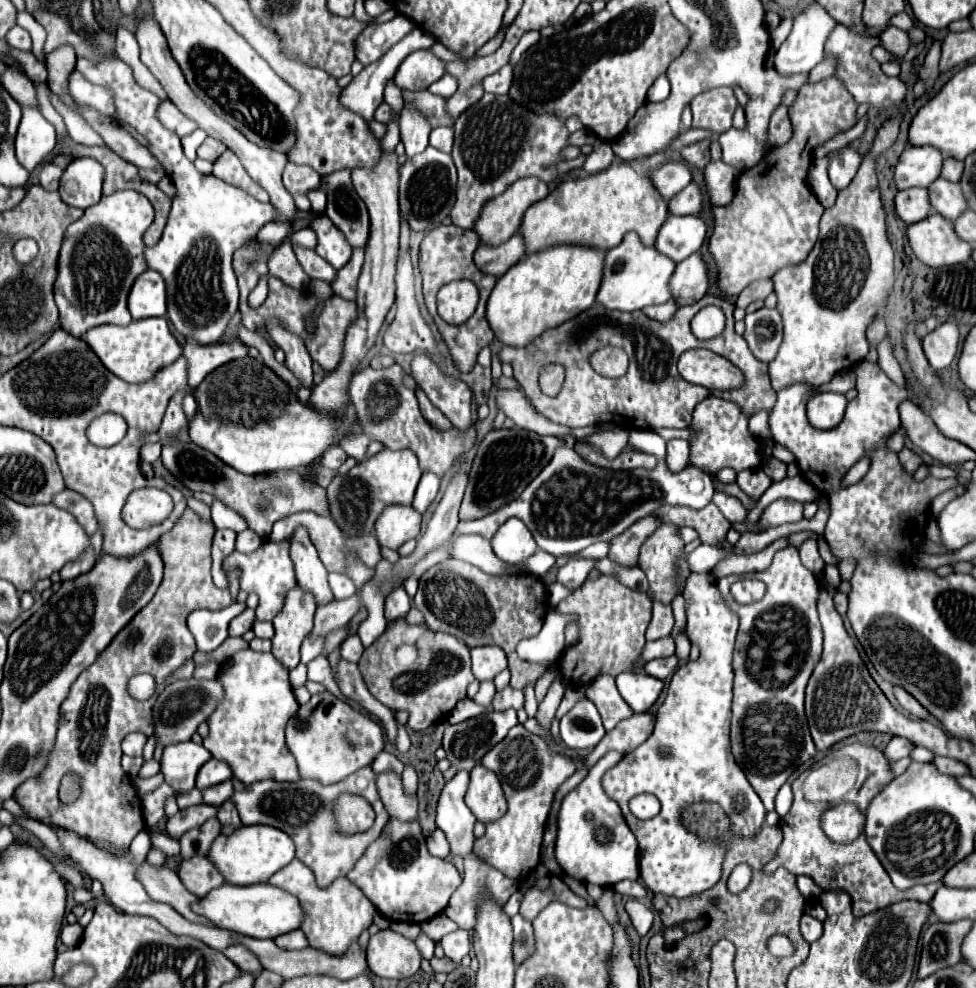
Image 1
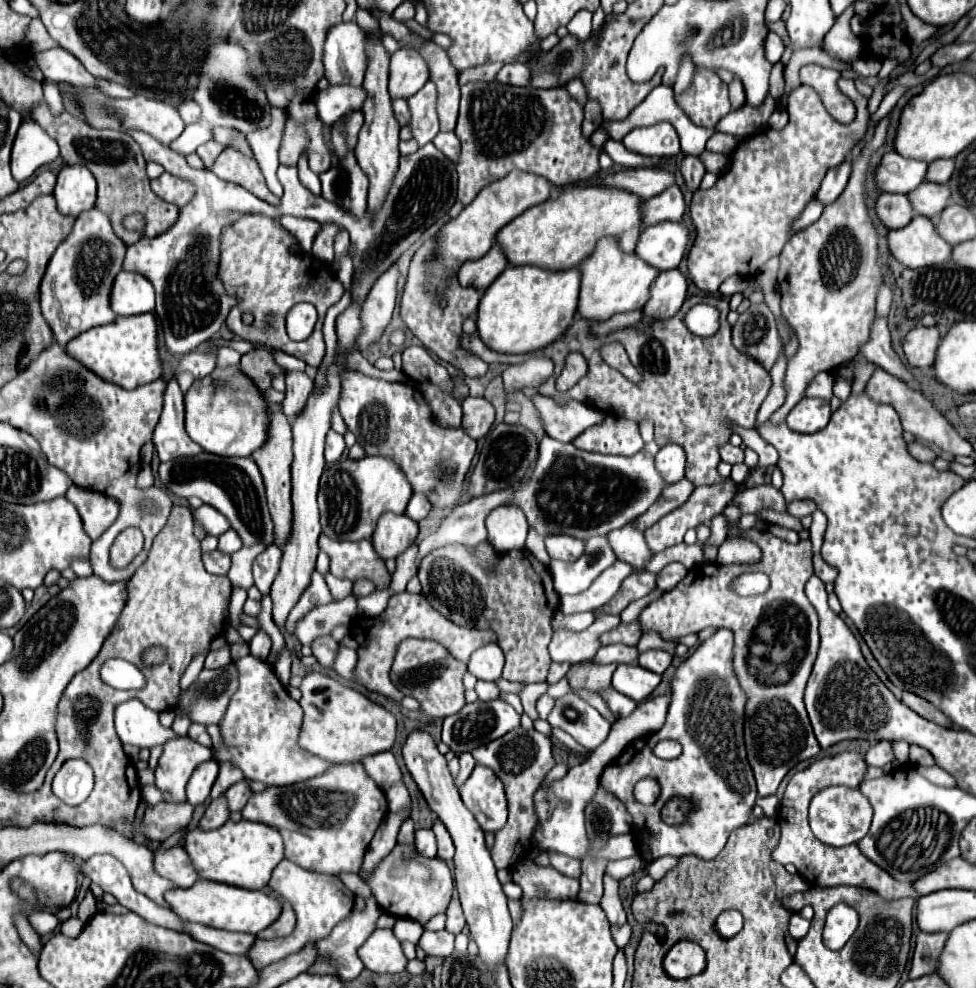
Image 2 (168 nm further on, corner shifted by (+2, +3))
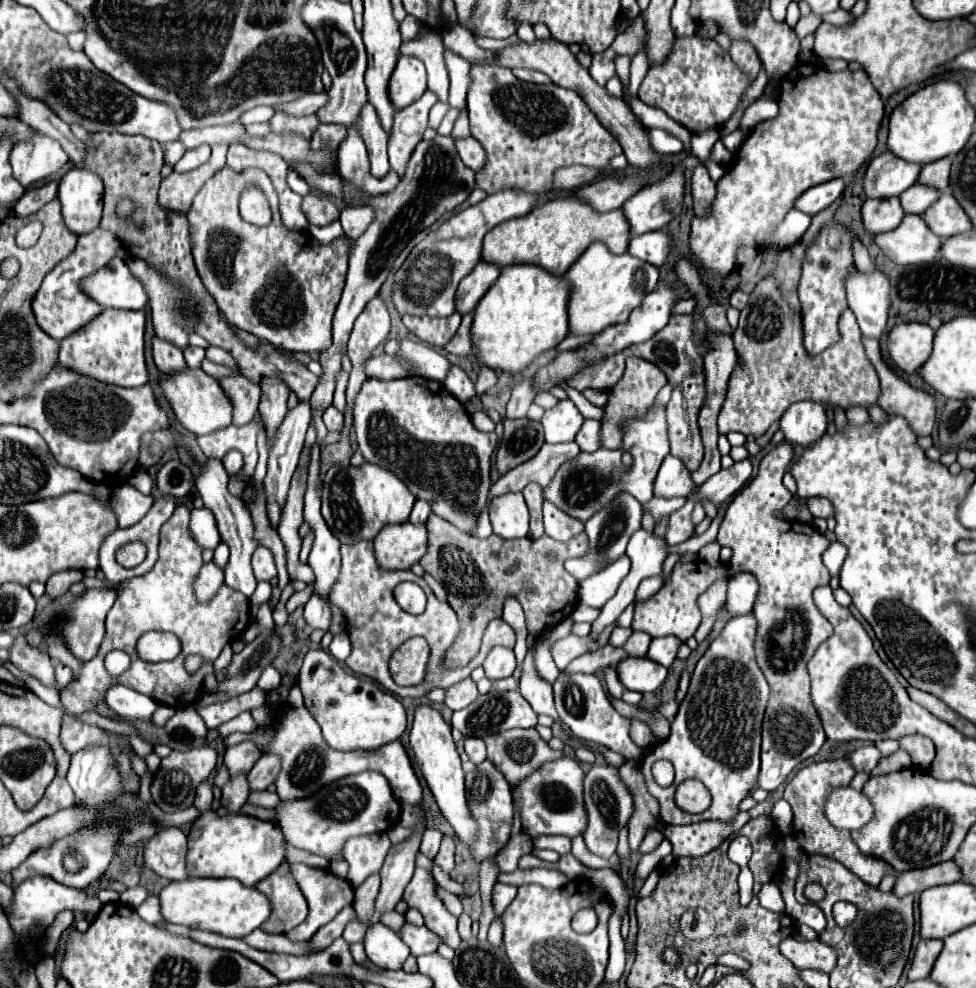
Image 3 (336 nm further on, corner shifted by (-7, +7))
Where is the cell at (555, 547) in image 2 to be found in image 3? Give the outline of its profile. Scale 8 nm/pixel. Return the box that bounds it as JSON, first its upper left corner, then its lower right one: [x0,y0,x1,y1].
[543,501,583,541]

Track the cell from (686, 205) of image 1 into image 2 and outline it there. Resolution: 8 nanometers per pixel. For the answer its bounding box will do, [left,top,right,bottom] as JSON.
[642,185,686,227]

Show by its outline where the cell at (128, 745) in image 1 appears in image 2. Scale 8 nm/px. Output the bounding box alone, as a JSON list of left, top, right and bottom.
[114,699,178,749]

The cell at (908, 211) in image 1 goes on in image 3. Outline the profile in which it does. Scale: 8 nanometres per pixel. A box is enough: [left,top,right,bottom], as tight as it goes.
[863,197,905,233]

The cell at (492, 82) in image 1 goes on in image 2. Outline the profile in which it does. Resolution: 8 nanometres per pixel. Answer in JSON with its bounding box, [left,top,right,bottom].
[496,63,530,87]

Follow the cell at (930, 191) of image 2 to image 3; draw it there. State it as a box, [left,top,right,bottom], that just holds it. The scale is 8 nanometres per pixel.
[899,183,941,215]

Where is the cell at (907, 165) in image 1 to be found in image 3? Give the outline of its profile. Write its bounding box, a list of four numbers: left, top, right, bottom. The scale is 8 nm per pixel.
[865,151,921,197]

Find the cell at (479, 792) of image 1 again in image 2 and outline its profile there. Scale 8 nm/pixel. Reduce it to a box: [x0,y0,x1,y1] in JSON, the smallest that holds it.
[460,765,508,833]

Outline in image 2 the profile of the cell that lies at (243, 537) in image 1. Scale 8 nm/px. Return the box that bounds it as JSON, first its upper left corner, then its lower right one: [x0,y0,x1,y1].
[218,529,242,553]

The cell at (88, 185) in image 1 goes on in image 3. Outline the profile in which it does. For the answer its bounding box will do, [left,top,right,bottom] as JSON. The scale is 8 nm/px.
[57,167,103,235]

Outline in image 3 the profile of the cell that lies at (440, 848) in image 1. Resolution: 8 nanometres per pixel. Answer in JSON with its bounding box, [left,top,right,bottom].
[421,829,441,859]

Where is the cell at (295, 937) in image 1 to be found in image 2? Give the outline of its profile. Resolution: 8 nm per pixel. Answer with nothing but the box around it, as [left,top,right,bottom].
[258,889,296,939]

